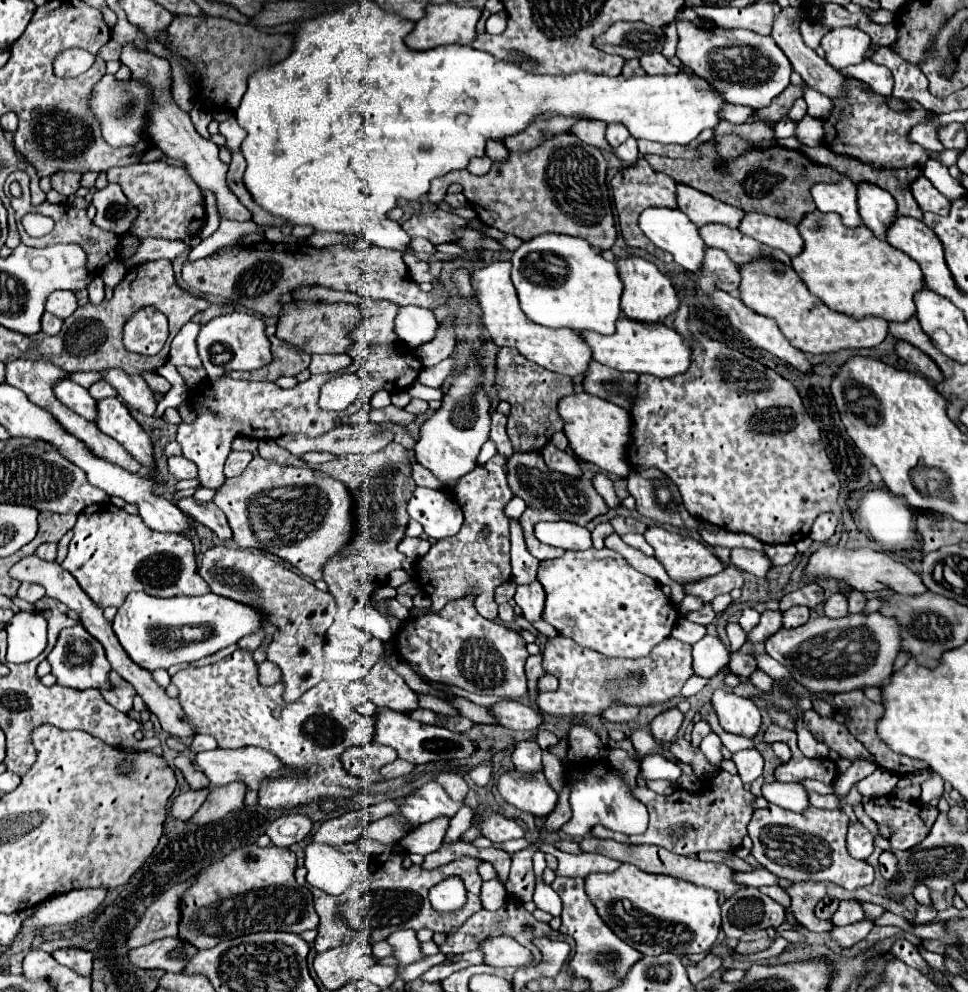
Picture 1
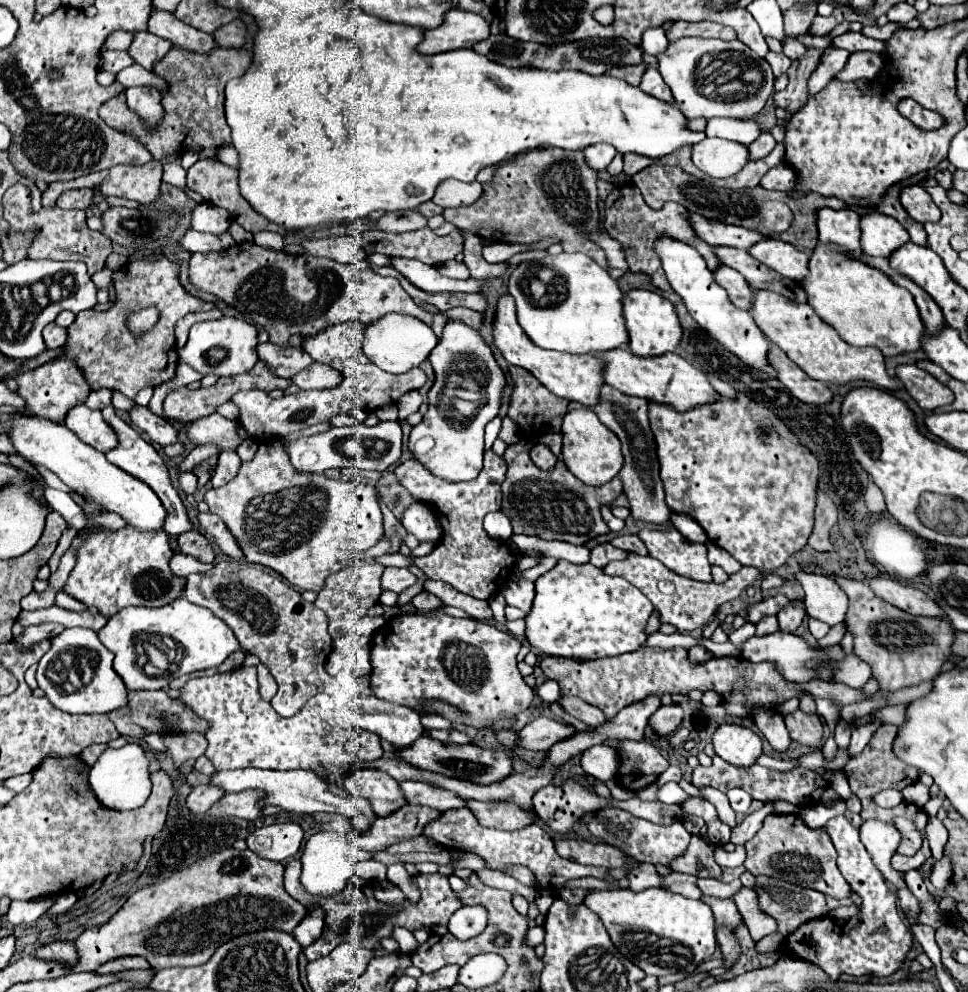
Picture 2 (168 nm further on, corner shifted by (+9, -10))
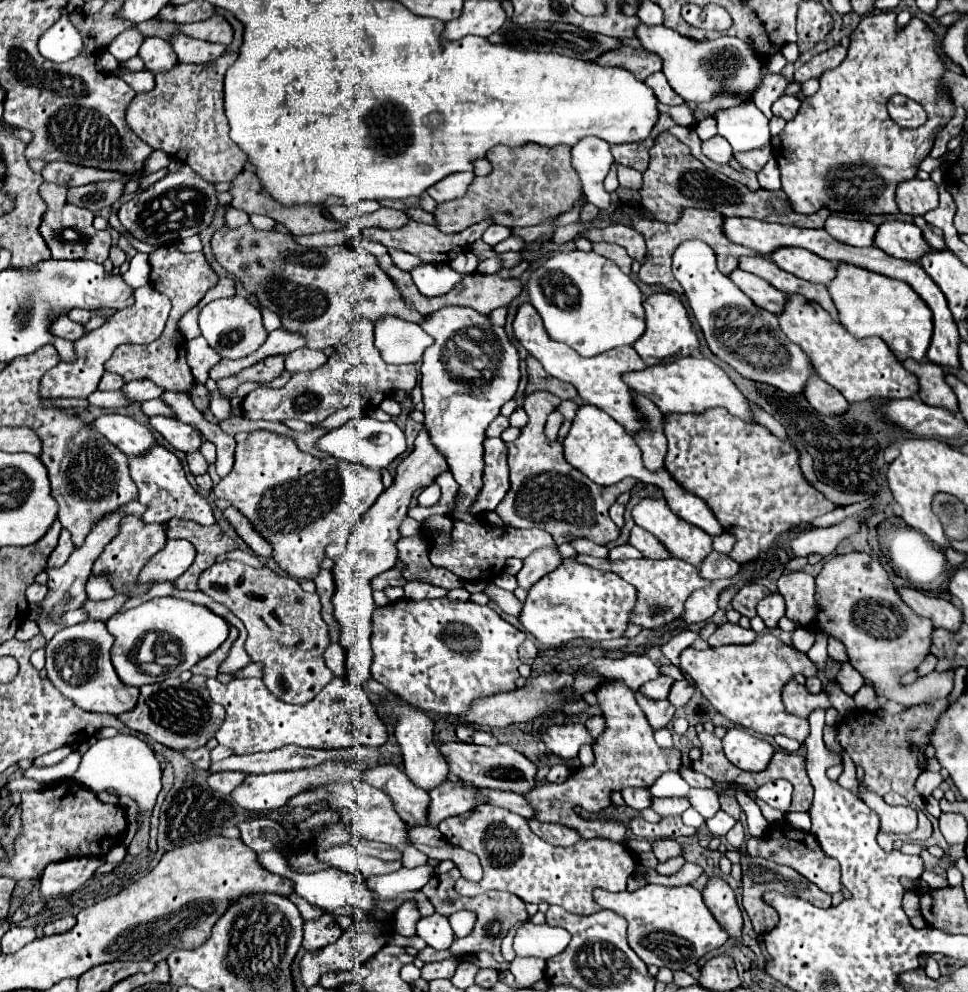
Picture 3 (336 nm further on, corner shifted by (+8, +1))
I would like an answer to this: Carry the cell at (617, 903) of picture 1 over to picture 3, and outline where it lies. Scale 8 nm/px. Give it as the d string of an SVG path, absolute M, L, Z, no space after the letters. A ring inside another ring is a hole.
M646 885L634 893L610 893L598 889L594 891L594 899L600 907L614 911L628 921L628 943L646 965L678 971L696 963L702 955L722 947L728 941L728 933L720 927L720 923L702 901L700 891L692 885Z

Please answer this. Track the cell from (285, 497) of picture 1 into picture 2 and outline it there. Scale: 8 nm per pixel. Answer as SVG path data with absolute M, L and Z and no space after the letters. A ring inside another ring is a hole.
M279 440L261 442L255 458L253 458L251 462L243 462L243 464L241 464L241 470L239 470L239 474L233 478L233 482L225 484L223 488L211 488L211 490L205 494L205 502L207 502L207 506L209 506L209 512L215 514L215 516L219 516L219 518L225 522L225 526L229 528L229 532L235 536L235 540L237 540L237 544L241 546L247 562L261 564L261 566L267 566L267 568L279 572L283 578L287 578L293 586L299 586L301 590L319 592L319 590L323 588L323 582L325 582L327 576L331 576L333 572L339 572L341 568L349 566L351 562L357 560L357 556L361 558L365 550L369 550L371 546L375 546L375 544L383 538L383 514L381 514L381 508L379 508L379 502L377 502L377 490L375 490L373 486L361 484L361 482L339 482L339 480L331 480L331 478L321 476L321 474L299 474L299 472L295 472L295 468L291 466L289 458L285 458L285 452L281 450L281 442L279 442Z

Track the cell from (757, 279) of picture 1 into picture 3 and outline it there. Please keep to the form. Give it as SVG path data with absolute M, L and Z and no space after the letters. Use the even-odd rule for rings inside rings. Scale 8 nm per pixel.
M788 295L786 311L778 315L778 321L786 337L814 359L818 377L838 389L850 403L866 399L908 399L918 393L918 379L904 369L902 361L896 359L880 337L852 337L818 303L802 299L802 295Z

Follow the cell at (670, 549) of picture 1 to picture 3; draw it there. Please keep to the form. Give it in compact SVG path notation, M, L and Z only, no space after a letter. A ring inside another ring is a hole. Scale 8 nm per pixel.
M646 497L642 499L634 509L632 509L632 519L636 525L640 525L642 529L650 531L652 535L658 537L660 543L664 543L664 547L668 551L672 551L674 557L690 563L690 565L700 565L706 555L712 551L712 537L708 533L704 533L700 527L686 523L684 519L680 519L678 515L674 515L668 507L668 503L662 497Z

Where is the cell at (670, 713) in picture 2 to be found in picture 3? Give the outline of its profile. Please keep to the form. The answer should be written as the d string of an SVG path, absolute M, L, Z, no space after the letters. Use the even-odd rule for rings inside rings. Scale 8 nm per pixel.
M682 679L682 681L676 681L670 689L670 695L668 695L668 701L674 705L674 707L684 707L690 697L694 695L694 687L688 679Z

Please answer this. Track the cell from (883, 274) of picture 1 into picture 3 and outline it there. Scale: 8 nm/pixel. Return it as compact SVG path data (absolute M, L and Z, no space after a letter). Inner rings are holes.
M848 263L836 265L838 275L830 283L828 291L840 313L840 323L848 329L848 333L858 339L872 335L882 337L900 361L904 361L906 357L922 361L932 339L930 307L912 291L908 283L894 281L884 275L874 275L870 271L862 271L862 267L854 267Z

